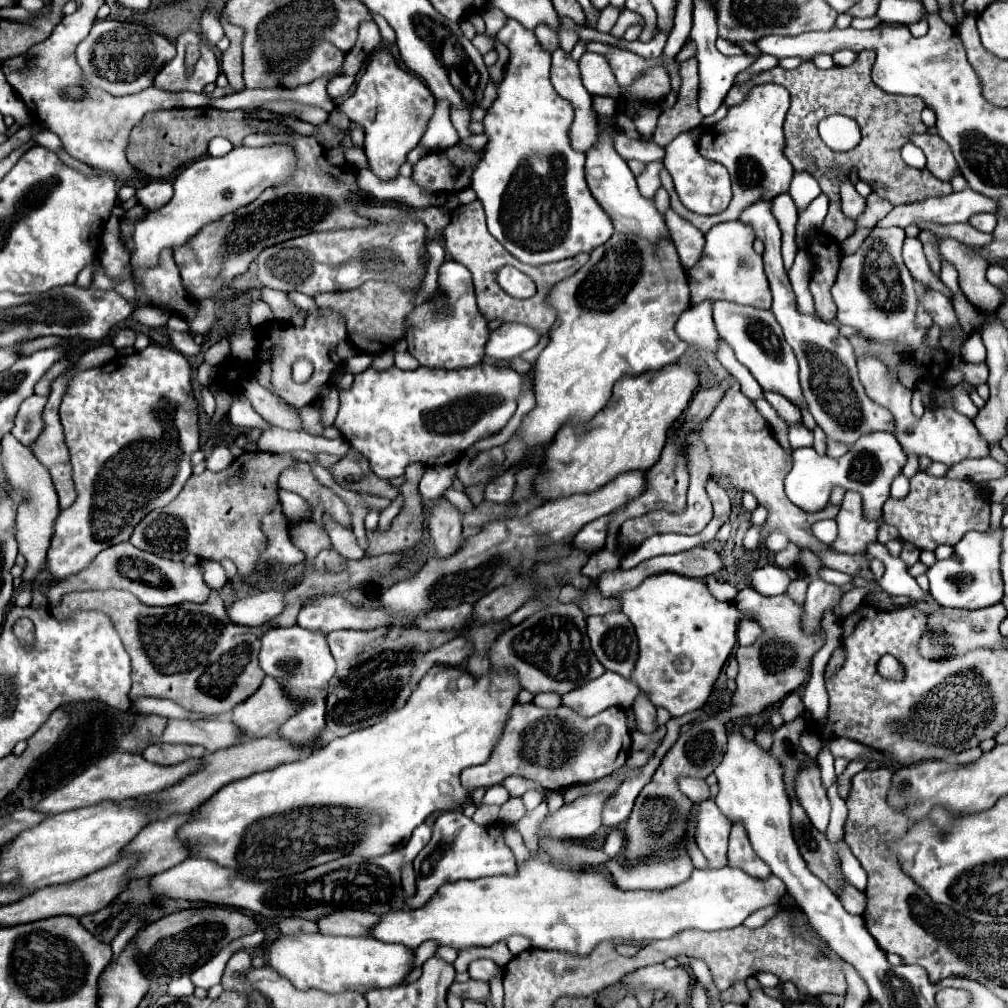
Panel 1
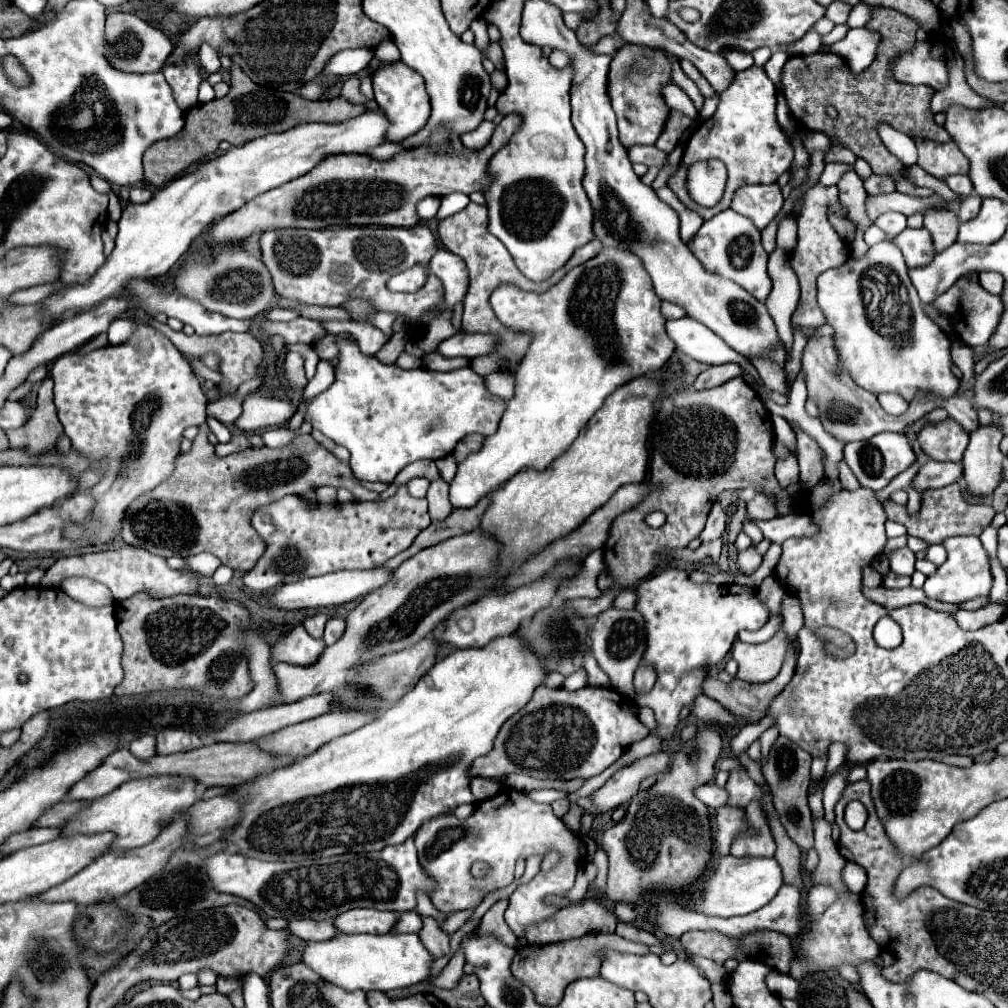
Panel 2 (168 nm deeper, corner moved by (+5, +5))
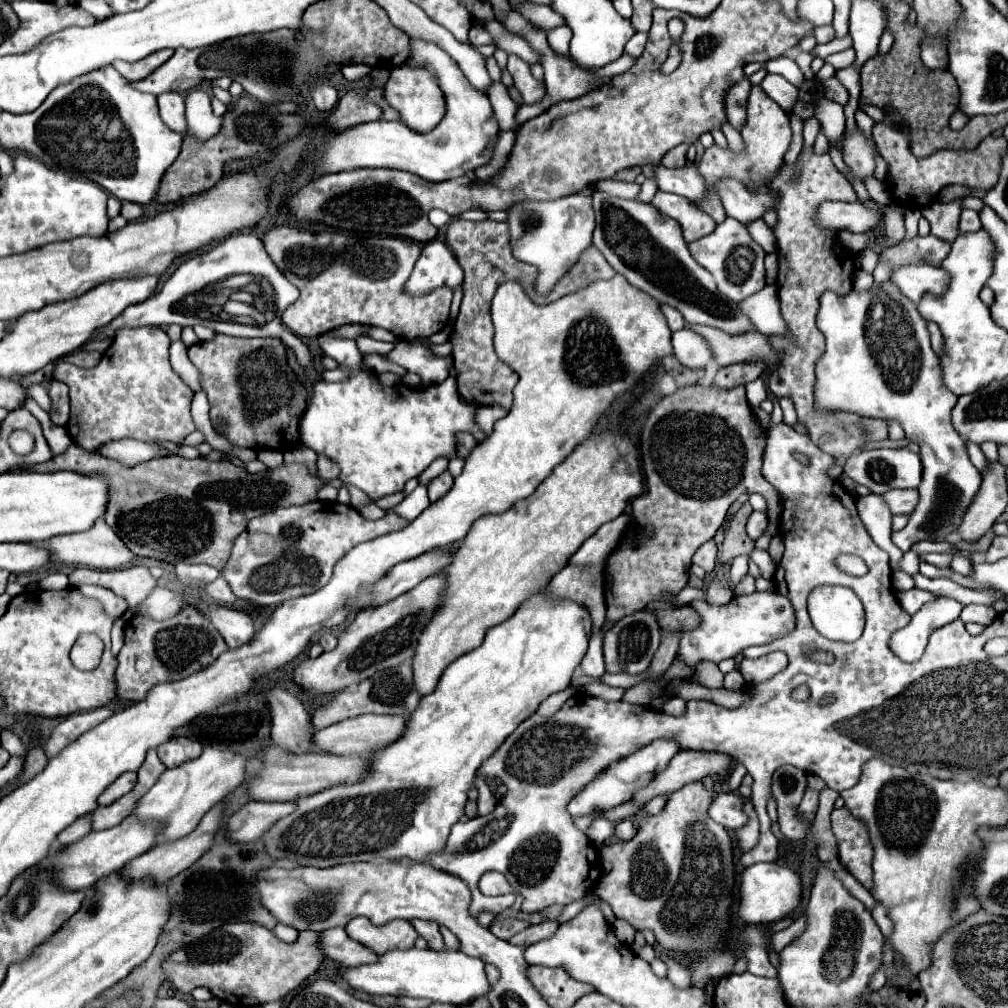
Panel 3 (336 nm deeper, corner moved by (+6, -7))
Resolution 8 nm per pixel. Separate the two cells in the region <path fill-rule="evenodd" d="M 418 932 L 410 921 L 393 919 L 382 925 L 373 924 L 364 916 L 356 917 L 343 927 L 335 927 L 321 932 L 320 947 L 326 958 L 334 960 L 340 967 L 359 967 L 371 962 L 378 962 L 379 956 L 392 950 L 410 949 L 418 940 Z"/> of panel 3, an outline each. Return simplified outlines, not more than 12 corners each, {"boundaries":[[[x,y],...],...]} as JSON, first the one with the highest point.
{"boundaries":[[[360,916],[345,931],[379,956],[410,949],[419,937],[412,923],[376,925]],[[343,927],[321,932],[325,957],[340,967],[359,967],[379,959],[351,939]]]}

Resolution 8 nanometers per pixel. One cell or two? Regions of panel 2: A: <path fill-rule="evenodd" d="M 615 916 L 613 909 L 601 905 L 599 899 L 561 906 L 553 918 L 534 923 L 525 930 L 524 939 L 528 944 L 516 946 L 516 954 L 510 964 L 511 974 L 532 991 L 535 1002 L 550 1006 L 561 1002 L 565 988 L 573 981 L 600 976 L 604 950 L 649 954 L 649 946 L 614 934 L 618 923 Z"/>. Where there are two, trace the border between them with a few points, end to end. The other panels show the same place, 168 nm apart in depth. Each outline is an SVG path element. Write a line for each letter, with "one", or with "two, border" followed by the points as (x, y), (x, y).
A: two, border (613, 934), (587, 933), (580, 937), (566, 940), (551, 941), (544, 944), (528, 944)

